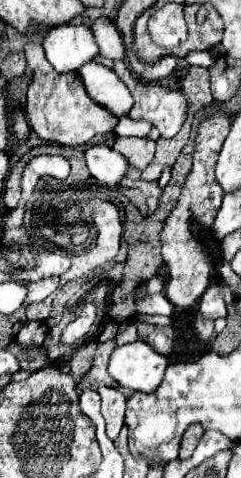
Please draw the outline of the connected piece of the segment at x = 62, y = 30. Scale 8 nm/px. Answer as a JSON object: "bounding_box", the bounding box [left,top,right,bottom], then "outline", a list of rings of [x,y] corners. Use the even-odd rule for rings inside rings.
{"bounding_box":[42,25,98,73],"outline":[[[56,25],[44,35],[42,47],[46,51],[46,59],[58,73],[76,71],[98,55],[98,45],[86,25]]]}

